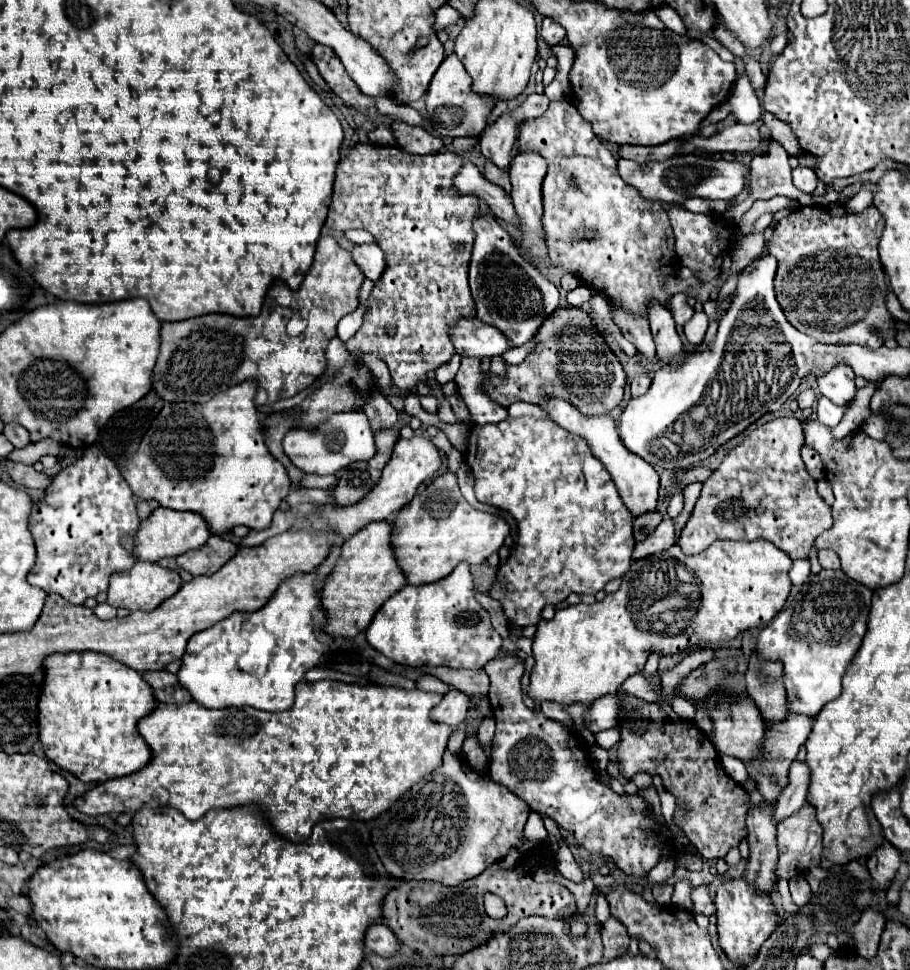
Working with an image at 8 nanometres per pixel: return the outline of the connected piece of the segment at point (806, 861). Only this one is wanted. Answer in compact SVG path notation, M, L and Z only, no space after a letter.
M805 804L795 816L777 826L779 866L777 876L791 880L821 860L821 826L815 820L813 806Z

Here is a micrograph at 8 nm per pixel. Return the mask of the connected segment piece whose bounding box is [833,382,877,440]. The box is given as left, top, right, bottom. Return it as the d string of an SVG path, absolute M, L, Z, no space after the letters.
M867 382L863 388L857 390L855 404L851 404L851 408L845 410L847 414L845 414L843 420L833 428L833 438L837 438L837 440L845 438L847 434L851 434L853 428L857 428L865 418L871 416L869 400L871 400L871 396L873 396L875 390L877 390L877 382Z

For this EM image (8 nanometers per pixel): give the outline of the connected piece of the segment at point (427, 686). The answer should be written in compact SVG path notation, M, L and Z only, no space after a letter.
M423 676L423 678L417 680L417 688L427 690L427 692L437 692L437 694L447 694L451 686L445 684L445 682L441 682L441 680L435 678L435 676Z

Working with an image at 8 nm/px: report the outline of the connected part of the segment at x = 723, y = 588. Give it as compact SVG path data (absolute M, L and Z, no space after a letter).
M759 538L755 542L731 542L731 540L717 540L711 548L707 548L701 554L695 556L685 556L681 552L681 548L675 544L669 550L661 552L659 556L649 556L647 560L637 560L631 564L629 572L623 574L623 582L621 588L613 594L607 594L603 602L595 602L595 604L575 604L563 610L557 610L555 616L551 620L539 620L537 624L537 632L533 636L533 658L535 658L535 666L531 672L531 684L529 684L529 698L533 698L535 702L559 702L559 704L591 704L597 698L605 696L605 694L617 694L621 690L621 684L643 670L645 660L651 652L659 652L659 654L679 654L685 648L689 648L691 644L717 644L717 642L727 642L733 640L739 632L749 630L749 628L763 628L767 622L771 622L775 618L775 614L785 606L785 600L789 596L791 590L791 580L789 580L789 568L791 568L793 560L779 548L775 548L775 544Z

